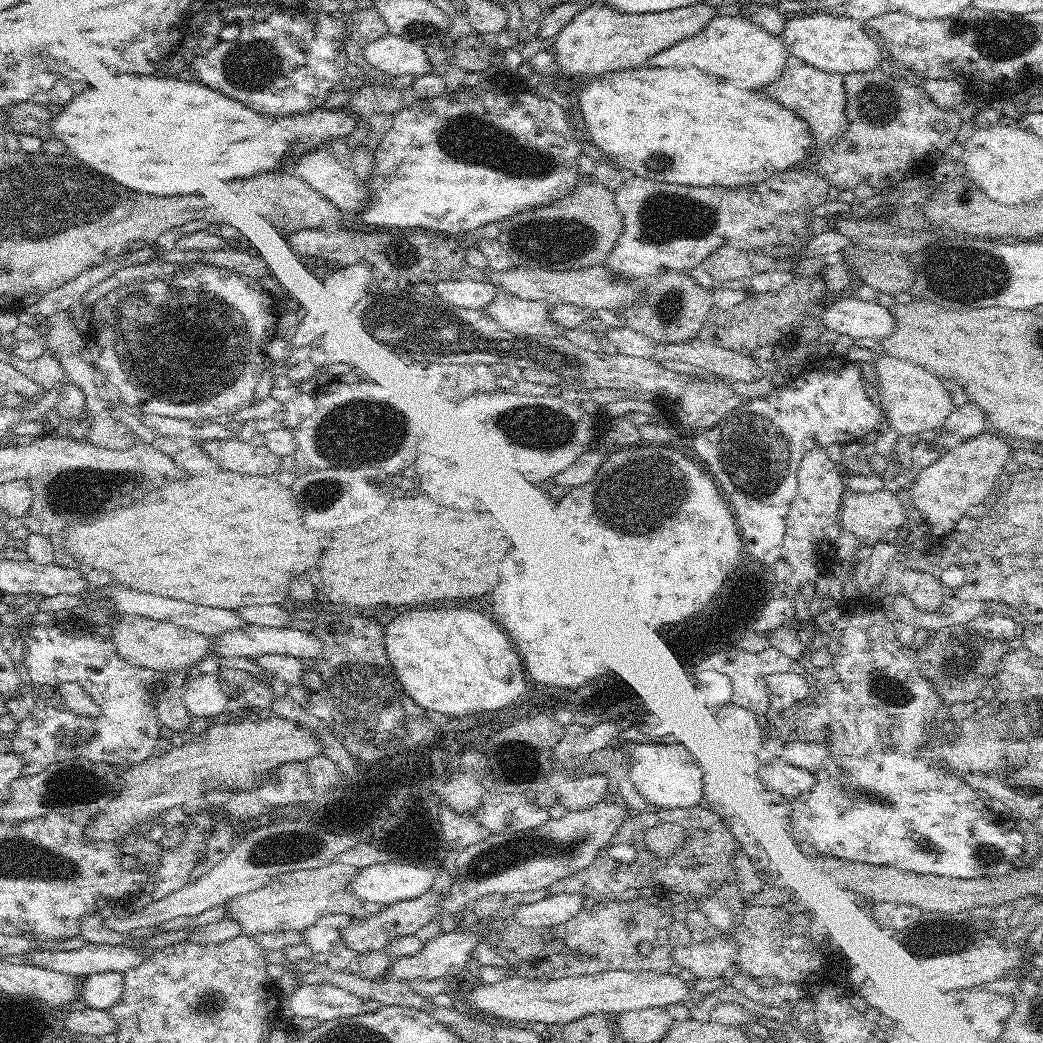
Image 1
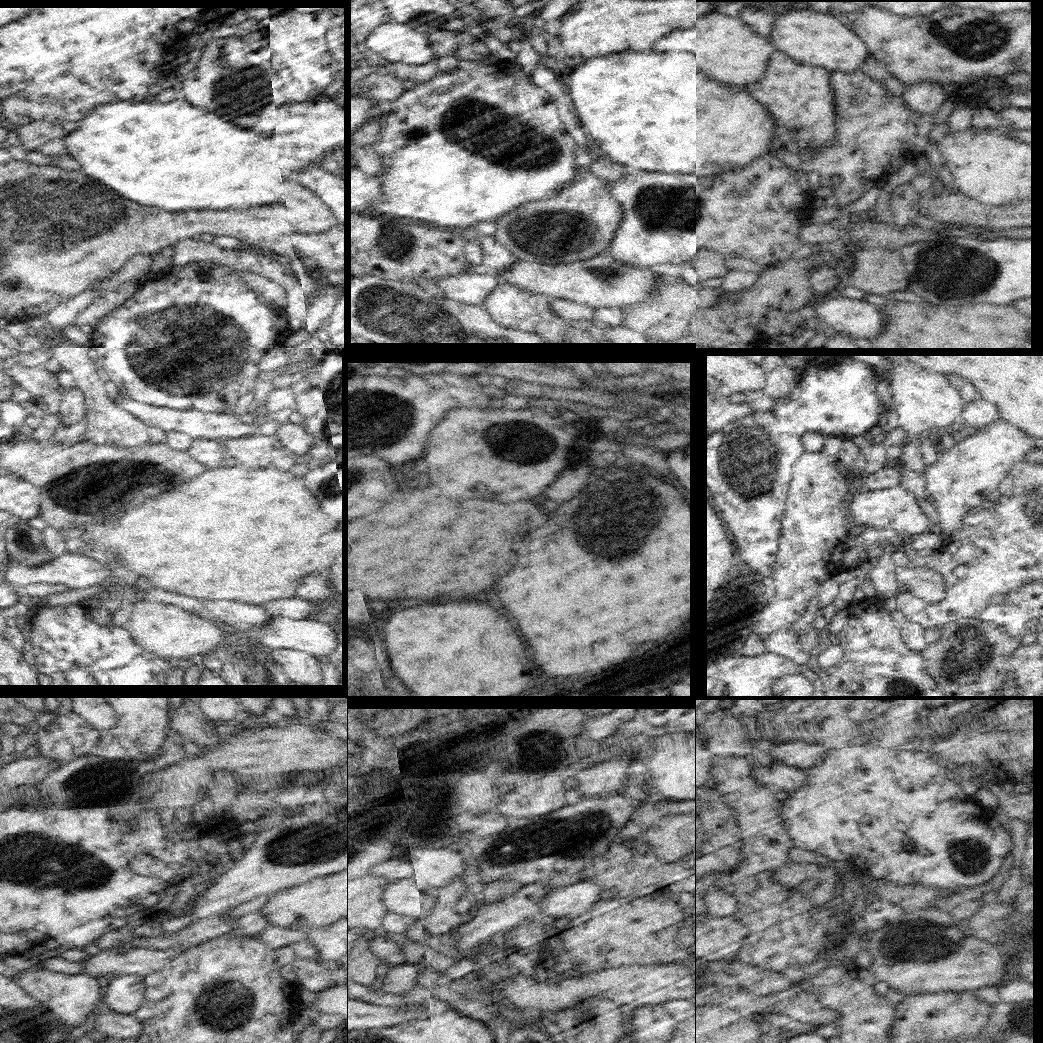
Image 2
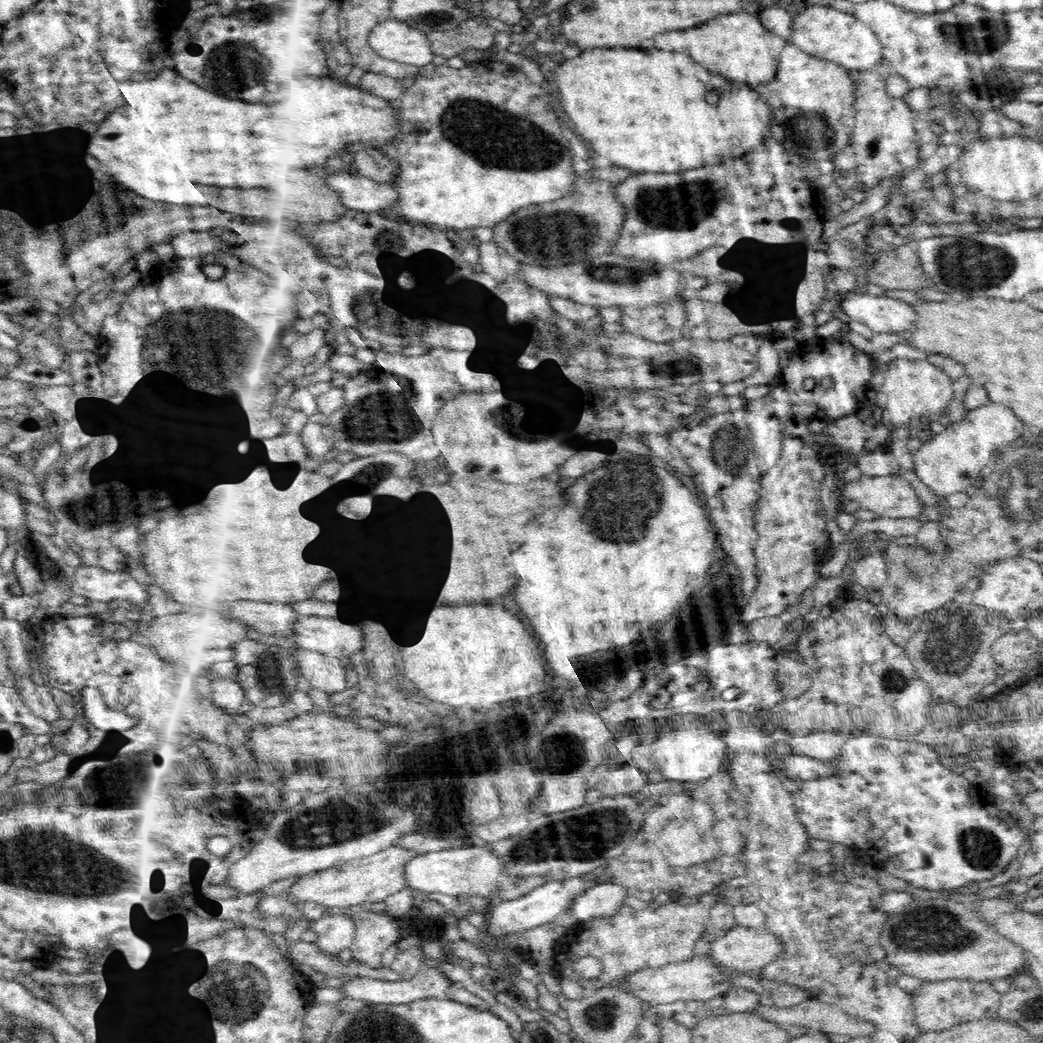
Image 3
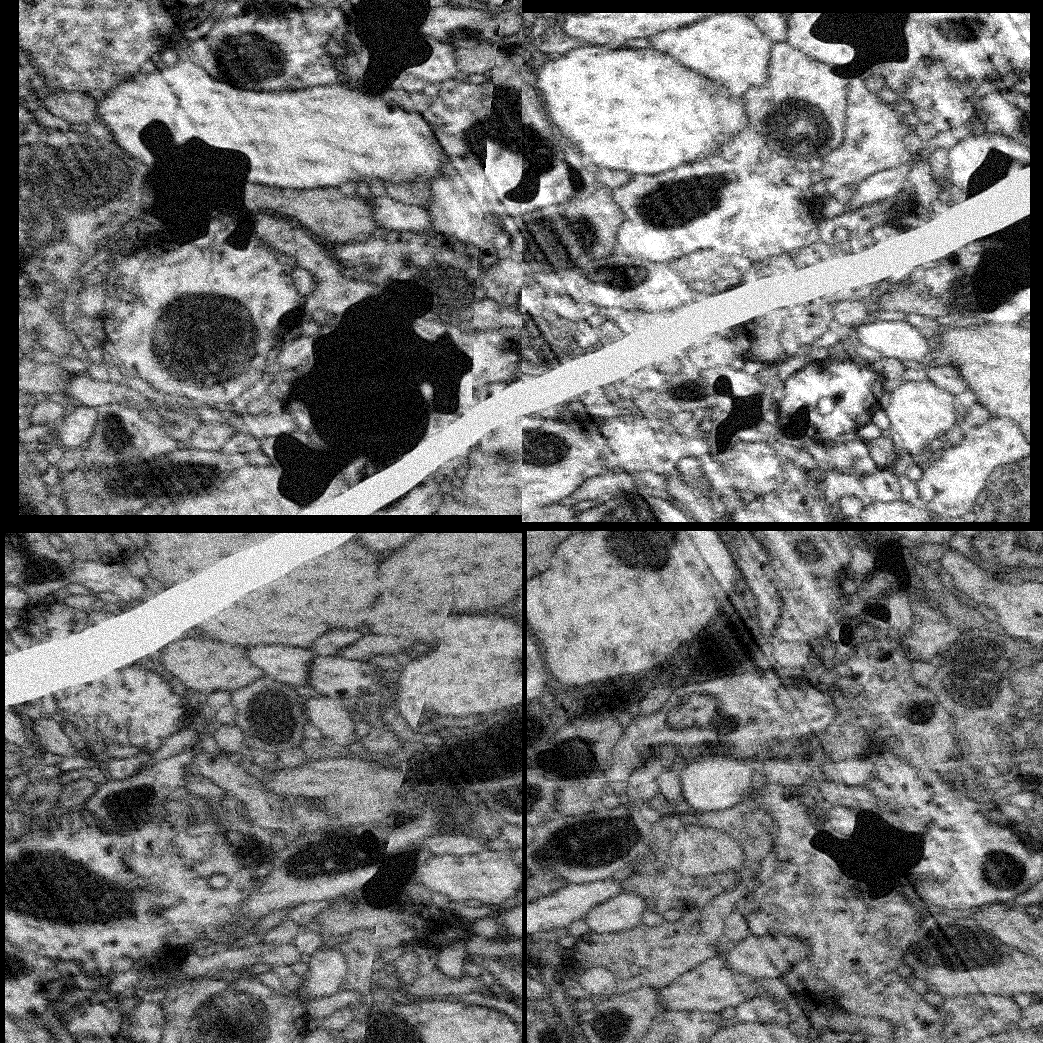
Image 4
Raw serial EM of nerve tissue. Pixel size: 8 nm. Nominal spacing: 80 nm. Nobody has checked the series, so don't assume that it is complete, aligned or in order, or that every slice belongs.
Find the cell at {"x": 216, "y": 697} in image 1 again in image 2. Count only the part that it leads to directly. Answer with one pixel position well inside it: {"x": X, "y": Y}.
{"x": 217, "y": 703}

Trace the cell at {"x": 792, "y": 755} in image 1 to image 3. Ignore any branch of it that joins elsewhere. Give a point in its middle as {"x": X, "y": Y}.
{"x": 823, "y": 746}

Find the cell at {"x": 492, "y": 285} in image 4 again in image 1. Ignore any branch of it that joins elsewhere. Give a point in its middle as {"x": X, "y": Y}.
{"x": 469, "y": 294}

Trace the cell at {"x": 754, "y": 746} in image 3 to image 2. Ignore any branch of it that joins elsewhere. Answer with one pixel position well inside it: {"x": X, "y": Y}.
{"x": 723, "y": 734}

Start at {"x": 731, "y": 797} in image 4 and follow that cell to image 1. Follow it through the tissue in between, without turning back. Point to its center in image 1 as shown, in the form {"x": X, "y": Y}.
{"x": 663, "y": 777}

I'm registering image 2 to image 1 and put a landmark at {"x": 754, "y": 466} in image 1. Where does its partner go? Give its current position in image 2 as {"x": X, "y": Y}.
{"x": 750, "y": 472}

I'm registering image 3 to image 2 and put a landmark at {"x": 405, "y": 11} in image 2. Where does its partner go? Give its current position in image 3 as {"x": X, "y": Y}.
{"x": 397, "y": 11}

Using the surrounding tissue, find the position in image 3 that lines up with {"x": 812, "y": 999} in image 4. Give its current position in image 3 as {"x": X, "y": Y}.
{"x": 807, "y": 994}

